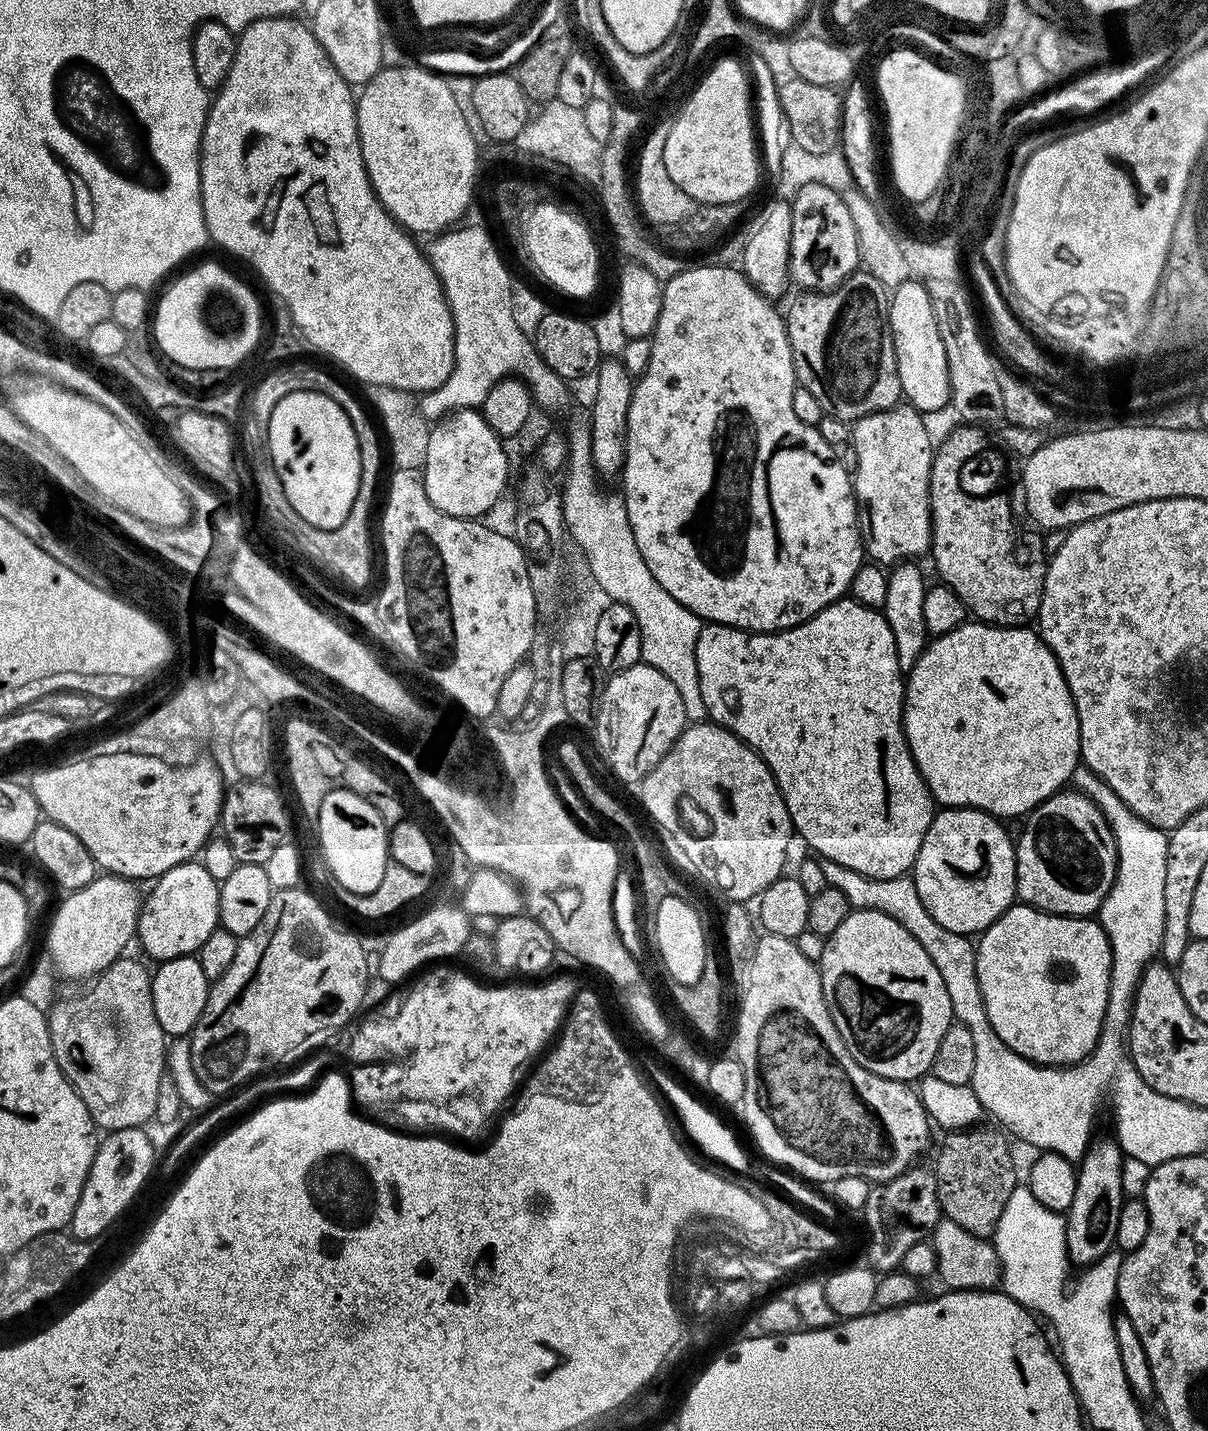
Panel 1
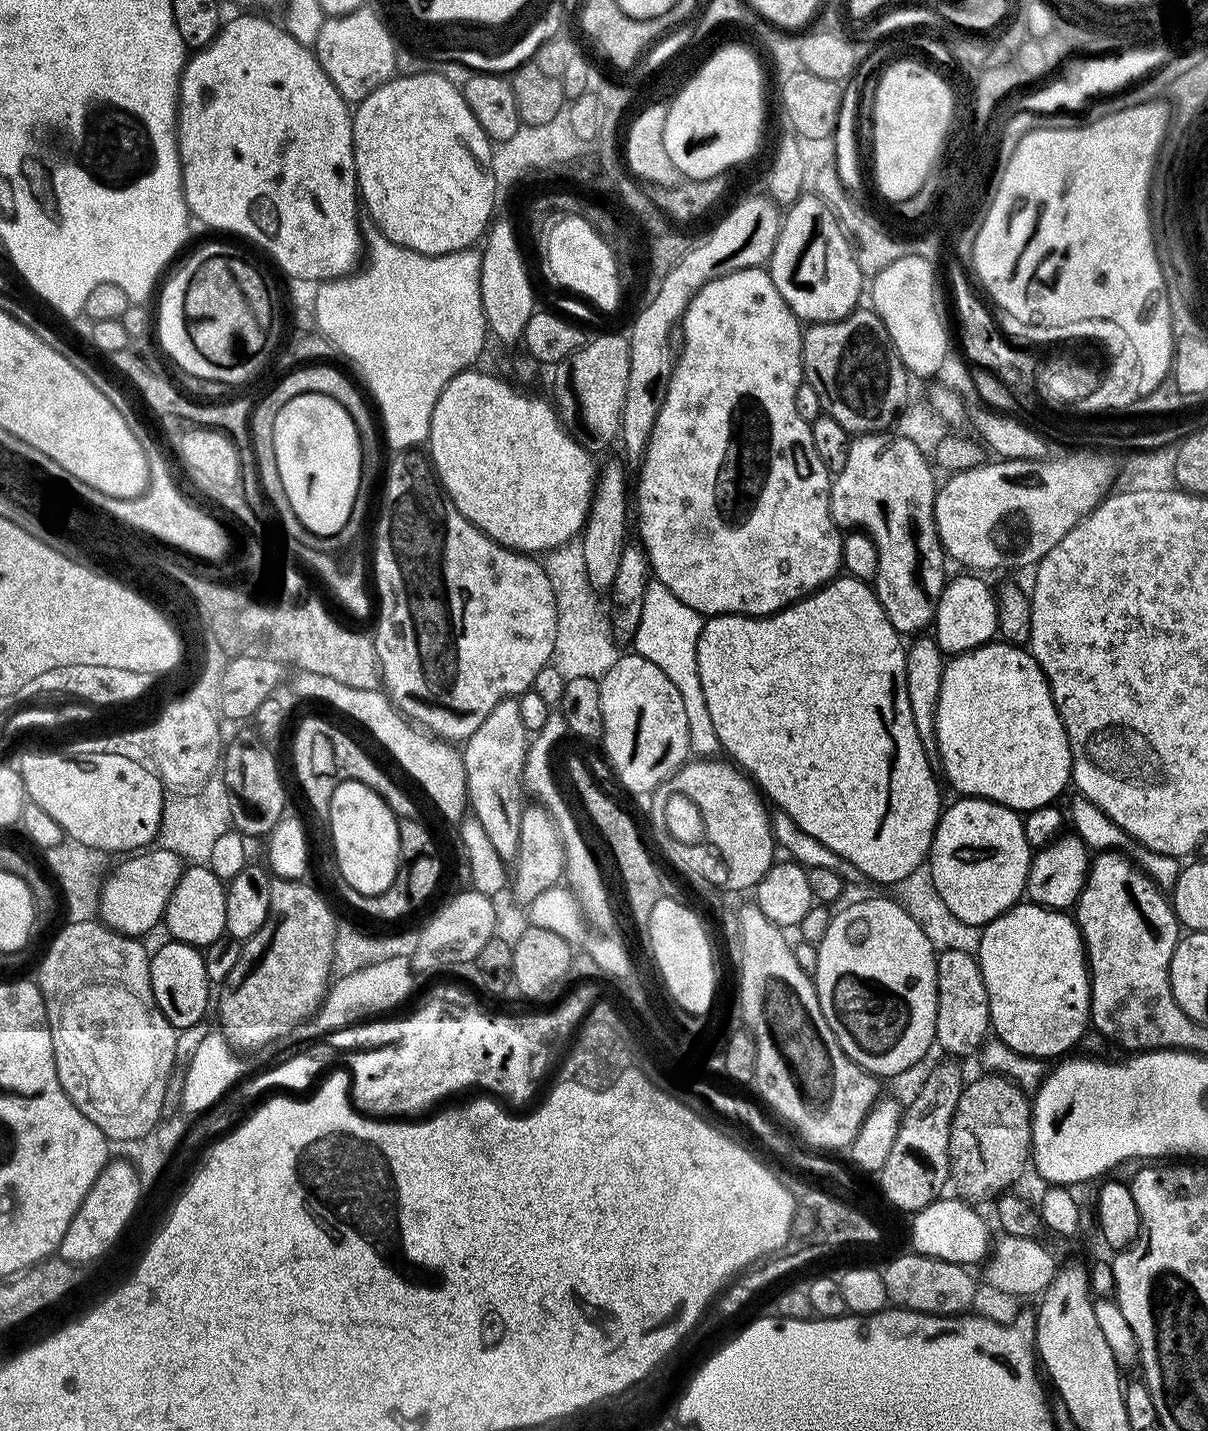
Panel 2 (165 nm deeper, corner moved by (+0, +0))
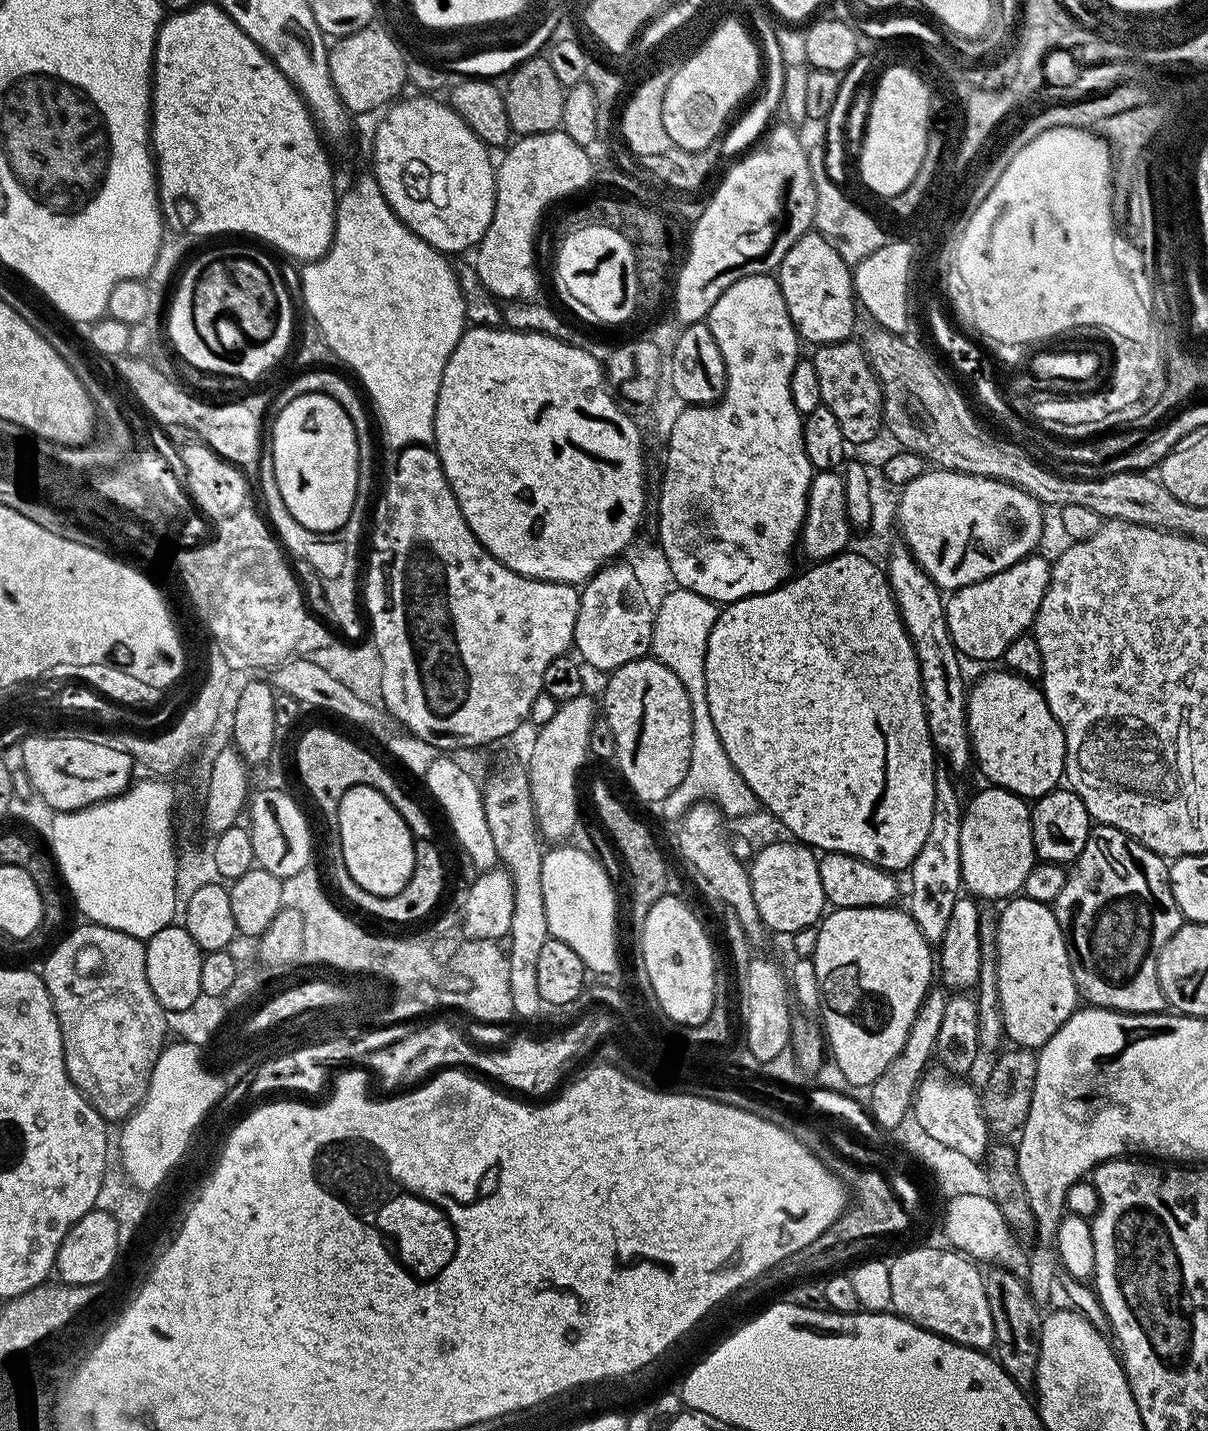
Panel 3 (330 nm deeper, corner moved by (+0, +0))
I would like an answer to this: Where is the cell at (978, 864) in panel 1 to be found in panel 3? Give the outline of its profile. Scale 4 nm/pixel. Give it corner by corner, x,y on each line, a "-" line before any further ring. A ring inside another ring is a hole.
984,786
984,789
972,801
970,799
967,801
962,818
962,878
964,888
973,897
981,901
1000,900
999,902
1015,897
1023,889
1035,860
1036,851
1032,841
1032,810
1025,797
1007,792
1005,788

